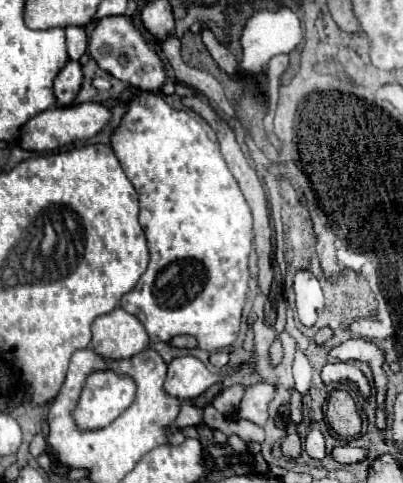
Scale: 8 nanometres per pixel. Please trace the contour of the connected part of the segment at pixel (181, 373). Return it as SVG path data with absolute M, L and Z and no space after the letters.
M179 356L169 362L169 372L165 380L165 390L179 400L201 396L211 384L215 384L219 374L207 370L207 366L195 356Z

